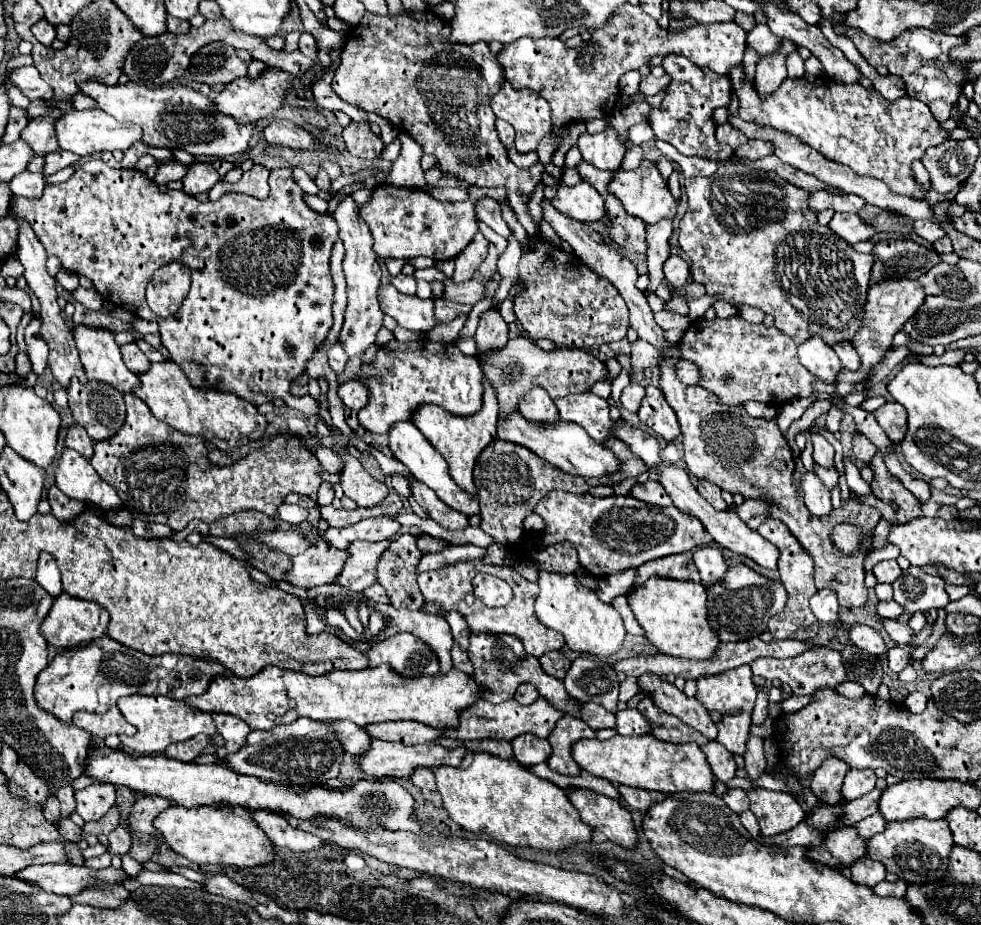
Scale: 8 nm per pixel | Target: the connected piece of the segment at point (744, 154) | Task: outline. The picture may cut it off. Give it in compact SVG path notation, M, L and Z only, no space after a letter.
M749 140L747 144L743 144L735 150L735 156L745 158L745 160L759 160L769 154L773 154L773 144L761 142L761 140Z

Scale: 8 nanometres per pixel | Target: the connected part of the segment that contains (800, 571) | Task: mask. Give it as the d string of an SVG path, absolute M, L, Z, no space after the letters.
M767 518L759 526L757 532L779 548L779 552L781 552L781 556L779 556L779 574L781 574L781 584L787 590L785 610L781 610L781 614L777 614L777 616L773 616L769 620L769 632L777 640L785 640L785 638L791 638L791 640L813 640L817 636L817 628L819 628L819 622L817 622L815 614L809 608L809 598L817 592L817 588L813 584L813 558L809 556L809 552L805 552L799 546L797 538L793 538L793 534L789 532L789 528L783 522Z

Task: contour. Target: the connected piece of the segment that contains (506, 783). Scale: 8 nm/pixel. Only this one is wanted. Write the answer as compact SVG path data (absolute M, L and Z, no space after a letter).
M467 752L461 766L441 766L433 768L433 776L437 782L437 790L443 798L443 808L449 816L469 832L487 836L497 842L513 844L513 846L531 846L545 850L561 850L575 842L591 840L591 826L581 822L575 806L569 804L565 790L555 786L549 780L543 780L523 768L515 758L501 758L489 752Z

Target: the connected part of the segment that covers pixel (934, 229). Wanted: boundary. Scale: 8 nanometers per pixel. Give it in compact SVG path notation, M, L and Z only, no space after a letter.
M917 220L915 224L913 224L913 232L917 234L917 236L921 236L923 240L927 240L927 242L937 242L937 240L941 240L943 236L945 236L945 232L941 230L941 226L939 224L935 224L935 222L931 222L931 220Z

